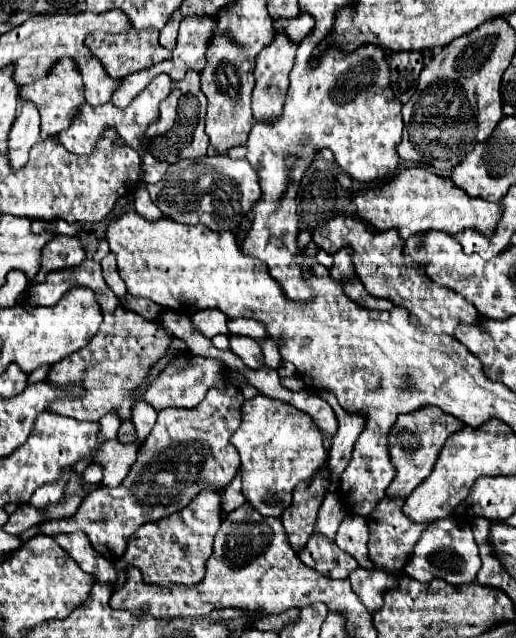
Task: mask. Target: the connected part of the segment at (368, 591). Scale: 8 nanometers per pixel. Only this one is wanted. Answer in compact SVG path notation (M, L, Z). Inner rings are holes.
M356 568L348 580L352 582L352 590L358 594L358 598L362 600L362 604L374 612L382 608L382 594L386 590L390 590L390 586L394 586L396 576L382 572L382 570L364 570L364 568Z

